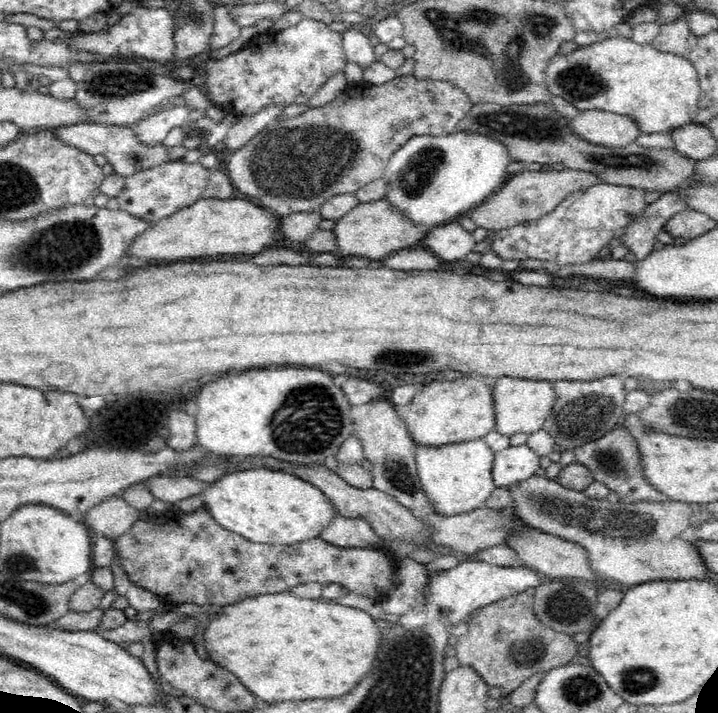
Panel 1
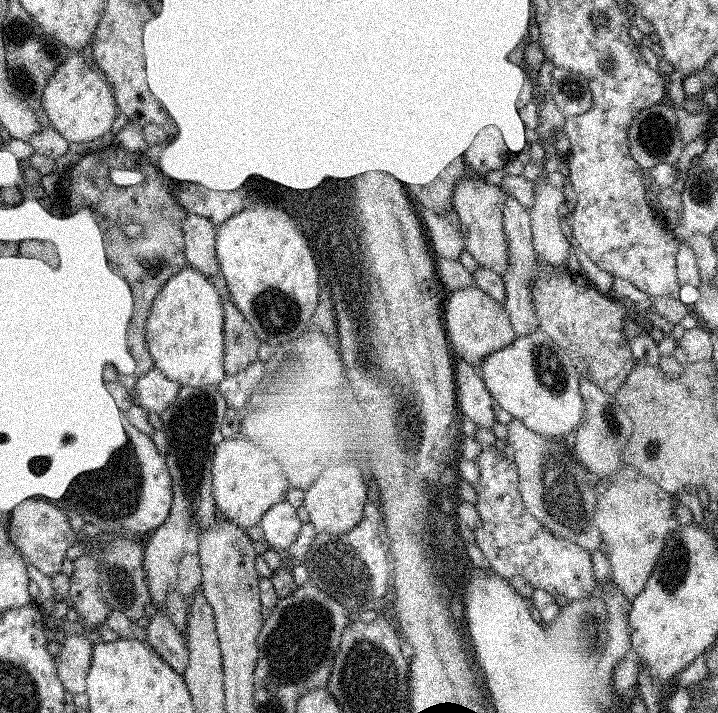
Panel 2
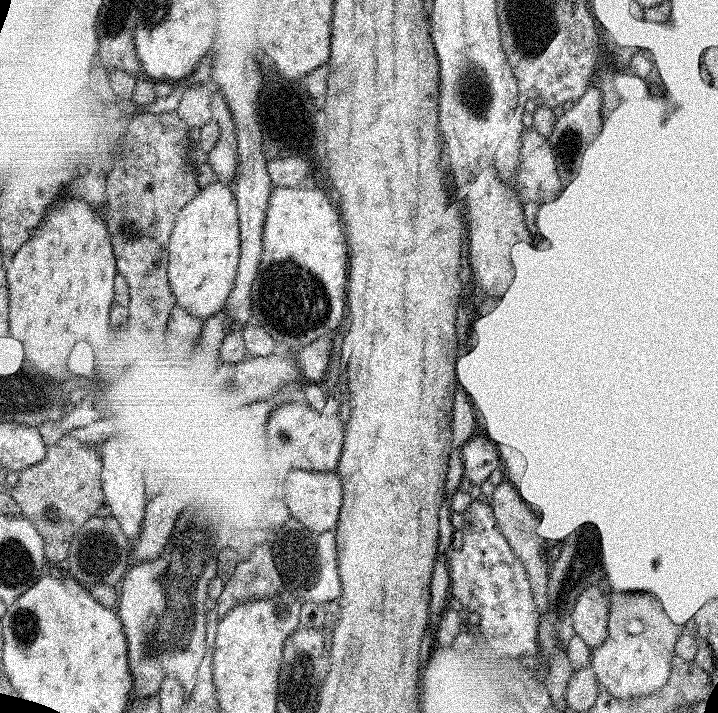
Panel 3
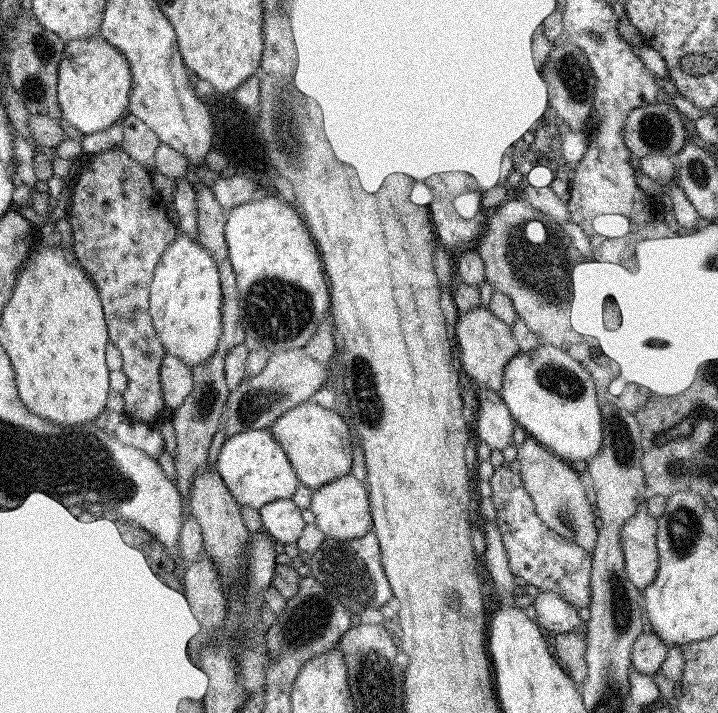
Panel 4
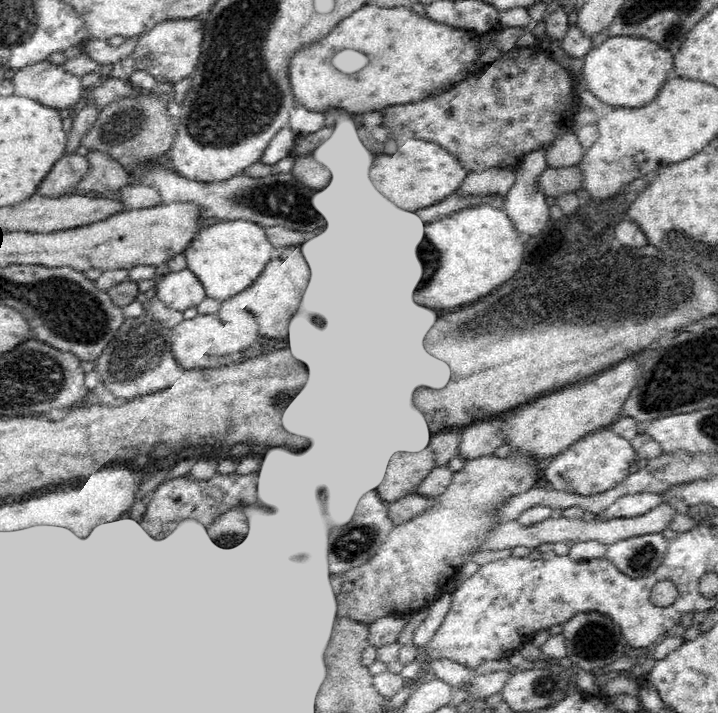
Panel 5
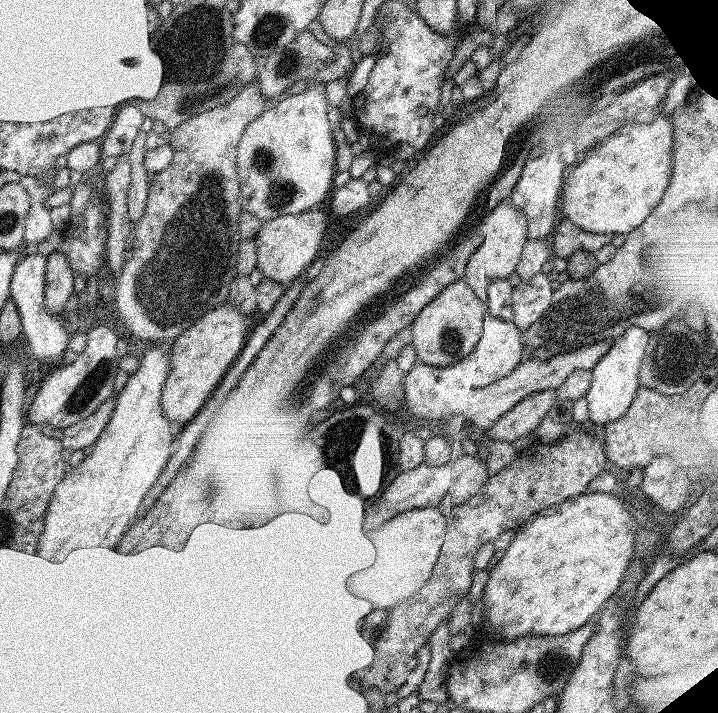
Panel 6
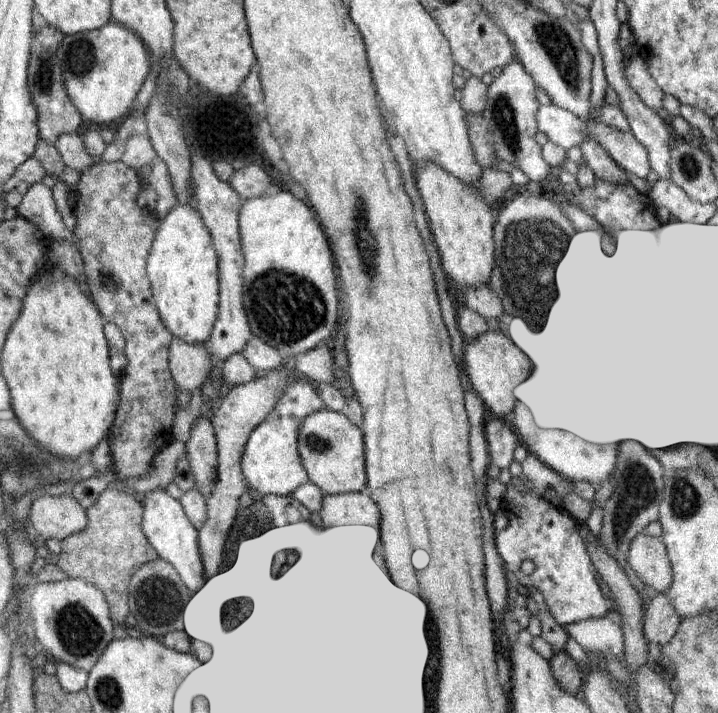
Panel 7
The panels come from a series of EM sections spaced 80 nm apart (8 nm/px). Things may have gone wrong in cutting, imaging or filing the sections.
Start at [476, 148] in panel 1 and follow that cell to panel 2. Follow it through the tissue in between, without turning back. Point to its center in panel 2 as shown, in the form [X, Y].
[534, 379]

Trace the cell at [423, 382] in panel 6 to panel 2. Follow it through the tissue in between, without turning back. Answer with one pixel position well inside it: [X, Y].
[248, 481]

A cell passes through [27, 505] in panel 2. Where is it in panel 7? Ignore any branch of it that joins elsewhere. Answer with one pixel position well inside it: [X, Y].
[57, 518]

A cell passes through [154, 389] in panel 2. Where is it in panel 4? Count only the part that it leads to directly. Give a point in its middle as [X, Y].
[175, 375]

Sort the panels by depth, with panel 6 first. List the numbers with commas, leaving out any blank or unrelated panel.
6, 7, 3, 1, 4, 5, 2

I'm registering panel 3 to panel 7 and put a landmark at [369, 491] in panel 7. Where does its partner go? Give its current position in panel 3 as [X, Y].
[340, 479]

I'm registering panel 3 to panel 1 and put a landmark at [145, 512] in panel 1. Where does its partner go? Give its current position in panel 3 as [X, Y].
[201, 135]

